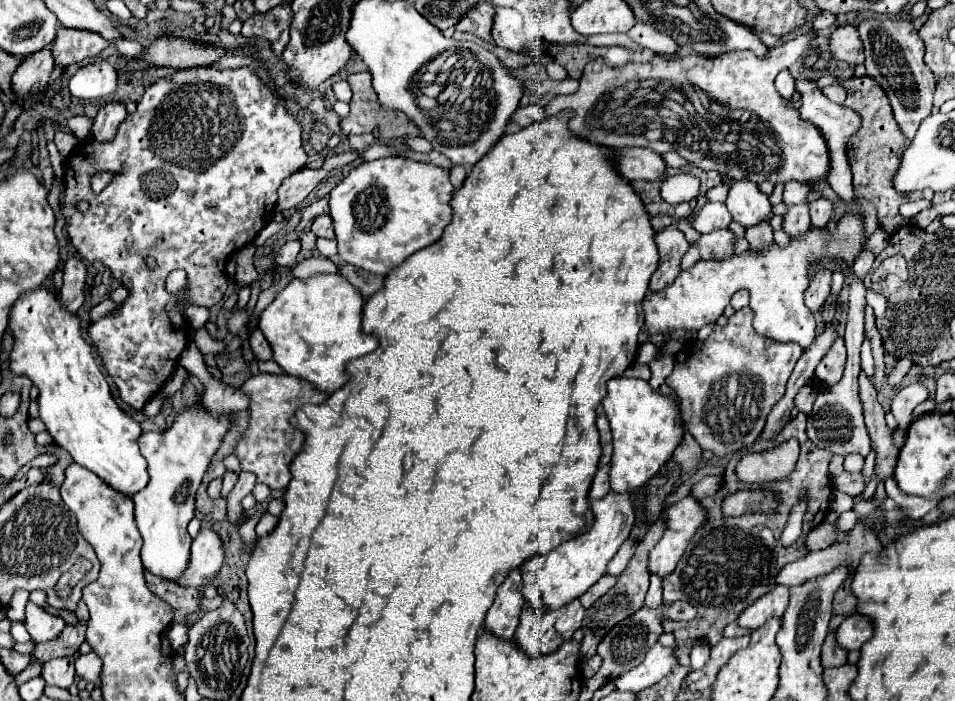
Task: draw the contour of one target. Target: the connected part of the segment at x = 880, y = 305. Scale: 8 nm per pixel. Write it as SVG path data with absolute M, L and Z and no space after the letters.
M872 290L866 292L866 300L868 300L868 304L874 308L874 314L876 314L876 316L882 316L882 314L886 312L886 308L888 308L886 298L880 296L880 294L876 294L876 292L872 292Z

